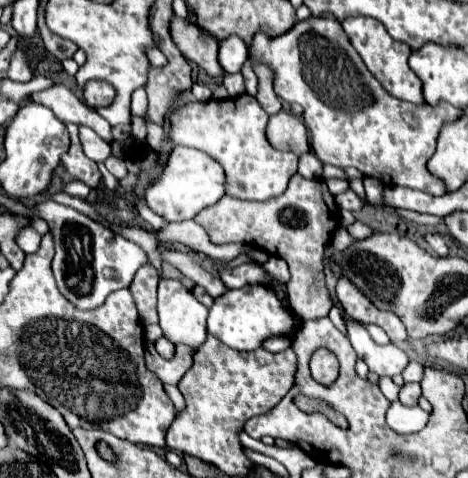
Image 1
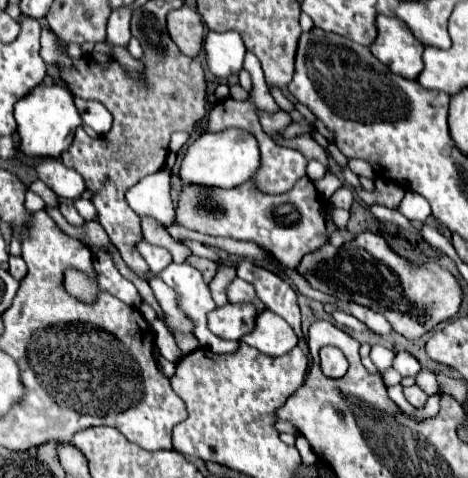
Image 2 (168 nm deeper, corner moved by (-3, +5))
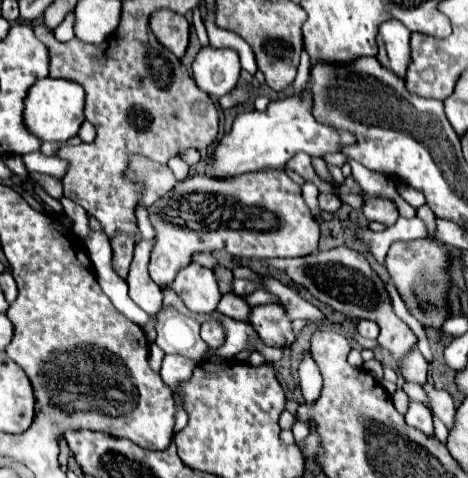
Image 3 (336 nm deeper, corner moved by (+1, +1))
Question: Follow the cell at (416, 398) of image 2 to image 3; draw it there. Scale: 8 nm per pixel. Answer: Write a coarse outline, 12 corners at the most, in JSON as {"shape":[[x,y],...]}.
{"shape":[[416,401],[404,415],[406,423],[434,437],[432,413]]}

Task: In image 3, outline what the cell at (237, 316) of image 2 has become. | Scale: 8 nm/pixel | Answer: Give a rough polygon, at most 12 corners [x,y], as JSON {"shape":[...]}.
{"shape":[[204,323],[200,337],[210,349],[224,343],[224,329]]}

